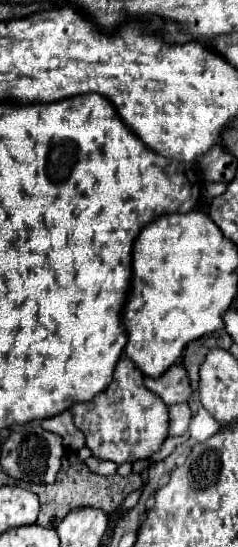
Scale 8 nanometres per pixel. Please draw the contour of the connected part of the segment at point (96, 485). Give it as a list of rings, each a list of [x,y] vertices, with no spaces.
[[[67,451],[55,483],[45,485],[45,487],[35,487],[35,493],[39,495],[39,501],[41,501],[41,511],[39,511],[37,525],[57,527],[59,521],[63,521],[63,517],[77,507],[97,507],[97,509],[103,509],[105,513],[113,513],[121,505],[121,501],[131,491],[139,489],[141,485],[143,485],[143,479],[141,479],[139,473],[131,473],[129,477],[121,477],[121,475],[103,477],[103,475],[91,473],[89,467],[83,461],[79,461],[77,451]]]

